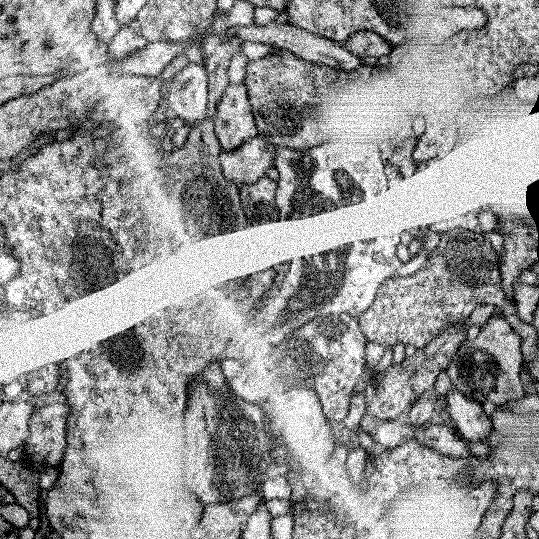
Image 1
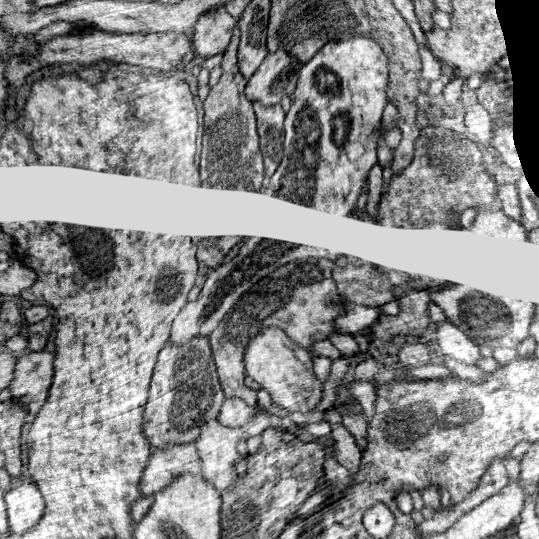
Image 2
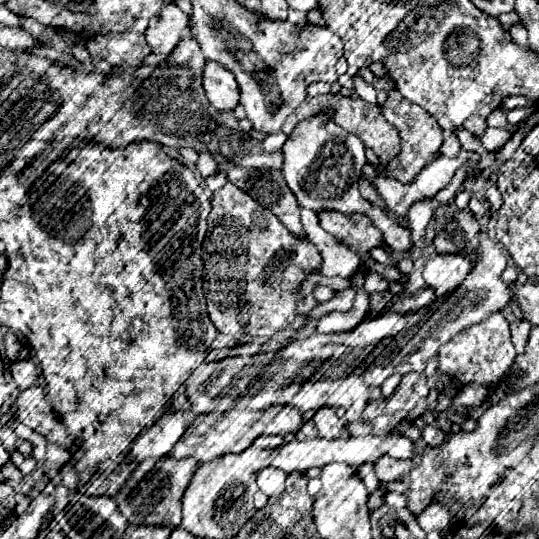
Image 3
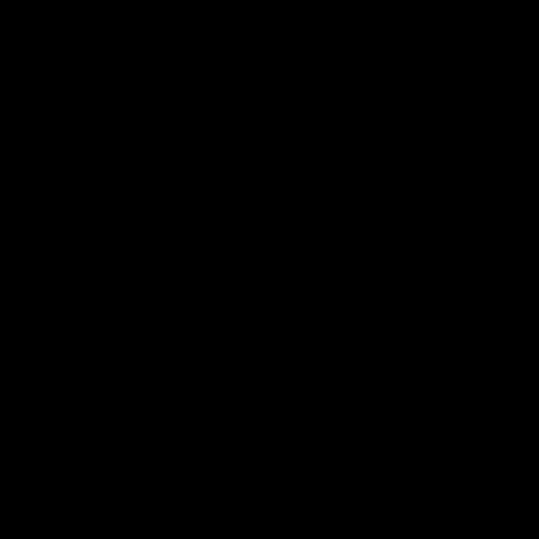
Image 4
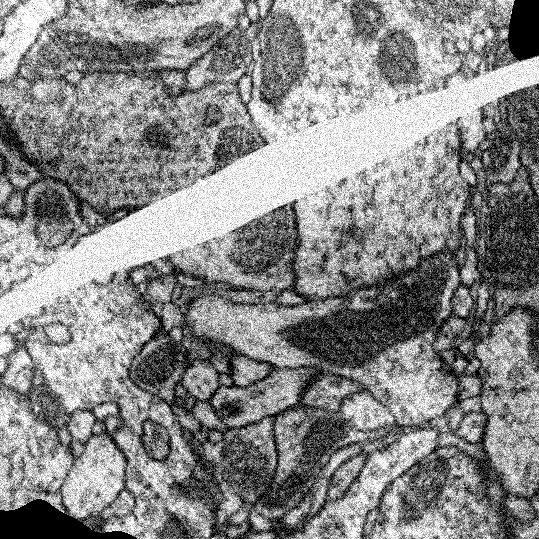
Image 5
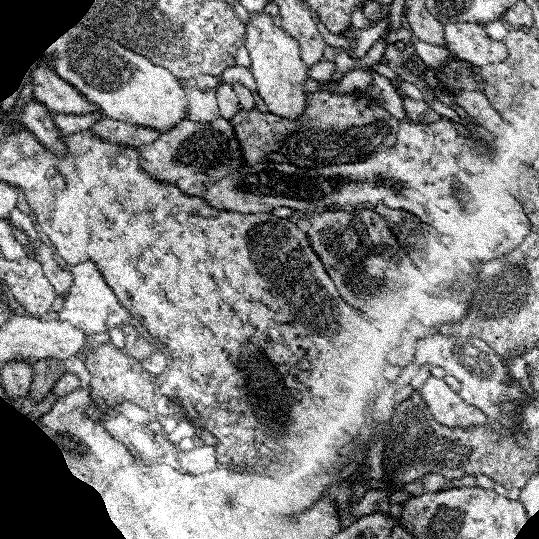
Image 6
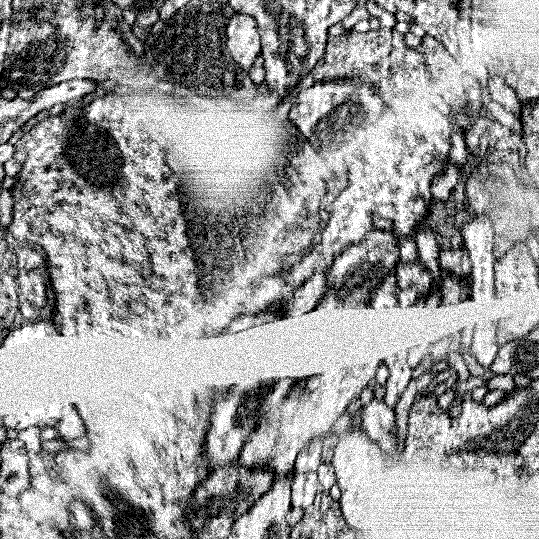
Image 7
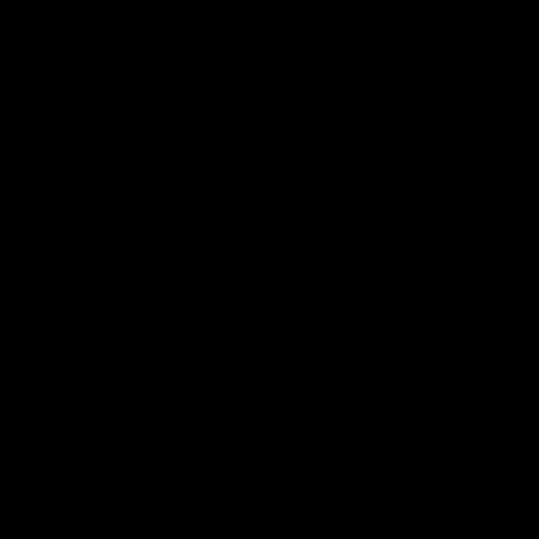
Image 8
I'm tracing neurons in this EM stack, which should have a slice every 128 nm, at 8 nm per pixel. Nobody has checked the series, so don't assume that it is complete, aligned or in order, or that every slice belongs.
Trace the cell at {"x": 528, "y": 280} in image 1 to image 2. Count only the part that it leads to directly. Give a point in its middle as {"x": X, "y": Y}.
{"x": 478, "y": 121}

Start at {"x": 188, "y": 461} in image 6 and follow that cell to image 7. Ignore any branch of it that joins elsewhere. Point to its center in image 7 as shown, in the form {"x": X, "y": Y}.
{"x": 3, "y": 153}

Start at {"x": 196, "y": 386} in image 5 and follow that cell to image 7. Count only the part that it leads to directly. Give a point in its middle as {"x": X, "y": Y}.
{"x": 305, "y": 491}

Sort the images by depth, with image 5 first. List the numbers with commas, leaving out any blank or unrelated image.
5, 3, 7, 6, 2, 1

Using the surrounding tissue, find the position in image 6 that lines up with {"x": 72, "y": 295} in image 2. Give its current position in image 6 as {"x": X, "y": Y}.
{"x": 201, "y": 345}

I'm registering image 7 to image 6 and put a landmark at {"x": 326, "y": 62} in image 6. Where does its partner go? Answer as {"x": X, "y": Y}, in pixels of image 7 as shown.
{"x": 395, "y": 407}

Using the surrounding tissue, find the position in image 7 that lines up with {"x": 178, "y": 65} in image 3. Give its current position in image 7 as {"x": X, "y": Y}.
{"x": 199, "y": 10}

